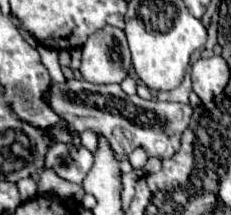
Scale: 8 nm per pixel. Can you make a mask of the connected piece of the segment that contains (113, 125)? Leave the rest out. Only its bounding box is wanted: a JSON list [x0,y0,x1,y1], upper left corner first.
[47,80,191,160]

